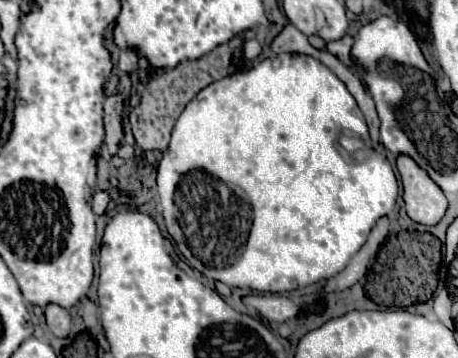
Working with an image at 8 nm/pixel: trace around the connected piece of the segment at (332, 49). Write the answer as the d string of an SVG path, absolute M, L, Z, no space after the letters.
M344 36L344 38L340 38L340 40L336 40L336 42L328 42L326 44L326 50L330 52L330 54L334 54L334 56L338 56L346 66L354 66L352 64L352 58L350 58L350 48L352 48L352 44L354 44L354 38L352 36Z

